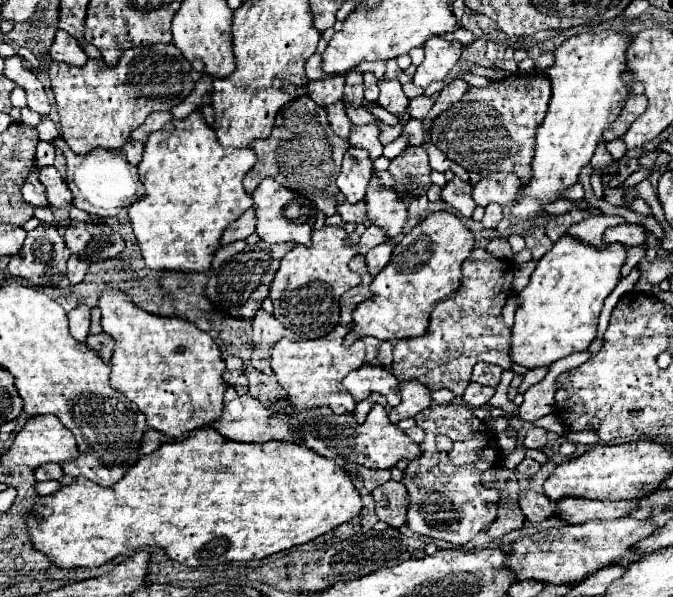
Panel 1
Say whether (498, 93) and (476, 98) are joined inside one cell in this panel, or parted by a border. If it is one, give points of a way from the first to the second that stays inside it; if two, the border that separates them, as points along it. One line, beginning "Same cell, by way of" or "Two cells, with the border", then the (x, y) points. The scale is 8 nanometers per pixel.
Same cell, by way of (487, 95)

